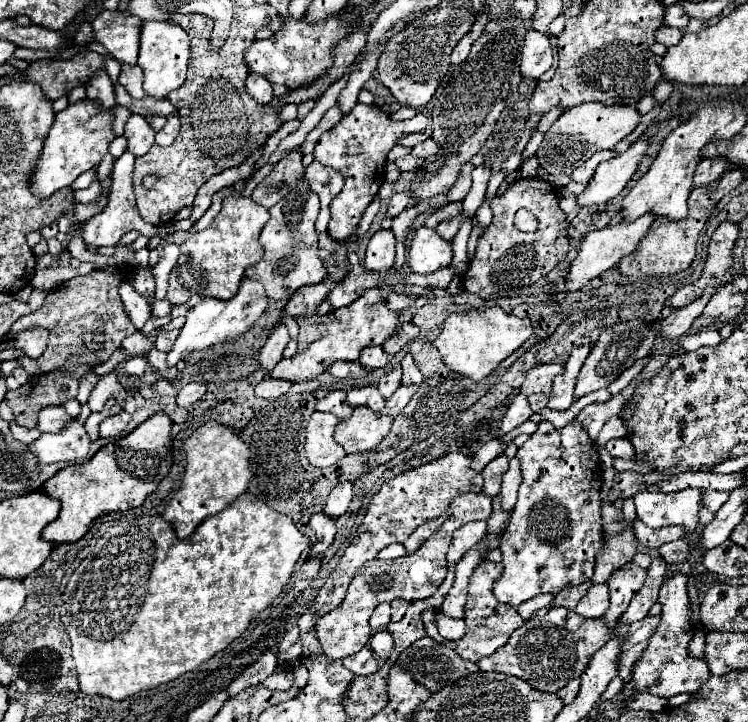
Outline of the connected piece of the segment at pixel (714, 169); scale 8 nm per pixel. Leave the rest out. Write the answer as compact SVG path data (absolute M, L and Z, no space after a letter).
M714 158L714 160L702 160L698 166L696 166L696 172L694 172L694 180L692 180L692 186L694 188L700 188L700 186L706 186L714 180L718 180L730 166L726 166L726 162L722 162L722 158Z

